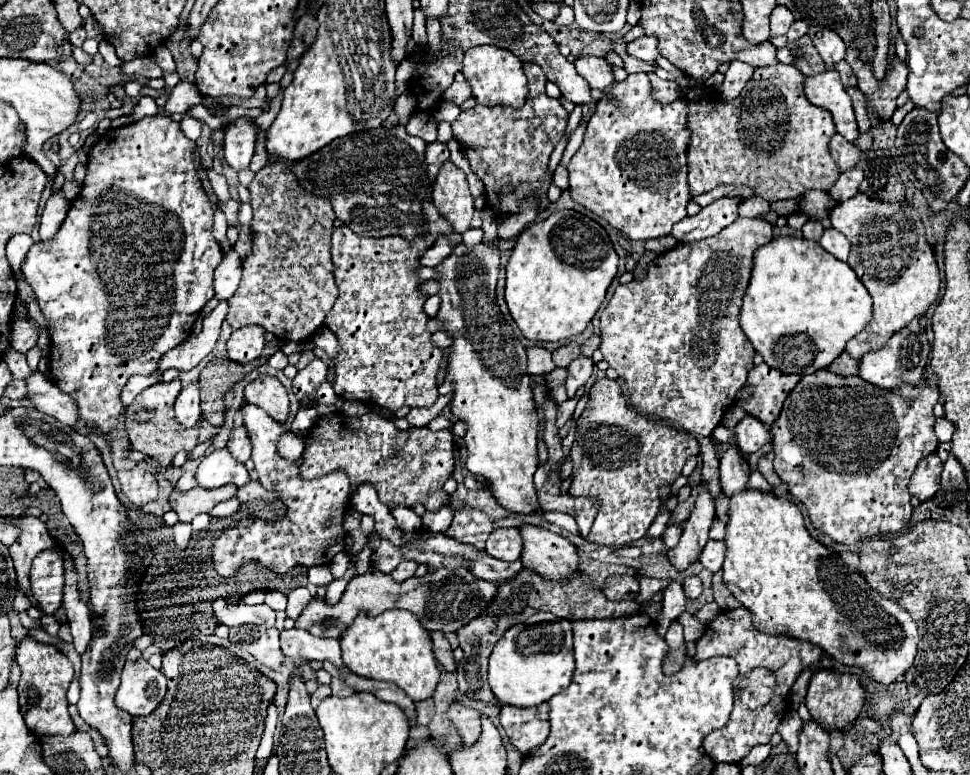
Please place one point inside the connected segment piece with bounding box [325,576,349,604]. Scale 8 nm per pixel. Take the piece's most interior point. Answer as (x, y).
(335, 591)

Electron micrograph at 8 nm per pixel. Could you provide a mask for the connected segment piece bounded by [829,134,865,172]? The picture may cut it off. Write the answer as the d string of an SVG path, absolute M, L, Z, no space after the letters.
M835 134L831 138L829 152L831 152L831 156L833 156L833 160L835 160L835 164L837 164L837 168L841 172L853 168L865 156L865 152L861 152L859 148L855 148L855 144L847 142L841 134Z

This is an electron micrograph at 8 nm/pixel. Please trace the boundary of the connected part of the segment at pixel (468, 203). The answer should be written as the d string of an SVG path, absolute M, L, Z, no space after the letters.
M447 160L437 174L433 184L433 202L457 232L469 230L475 212L473 196L469 192L467 176L451 160Z

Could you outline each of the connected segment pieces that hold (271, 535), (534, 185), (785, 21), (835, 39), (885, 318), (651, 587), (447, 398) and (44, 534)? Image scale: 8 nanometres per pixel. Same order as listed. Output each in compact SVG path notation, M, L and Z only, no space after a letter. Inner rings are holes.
M243 404L239 408L245 418L245 428L249 432L251 444L253 444L253 462L255 470L259 474L259 482L267 490L275 490L281 494L281 502L285 504L285 516L275 522L267 522L255 516L227 516L231 518L231 524L221 532L221 536L213 544L213 562L215 570L221 578L233 578L237 570L247 562L259 562L265 568L269 568L275 574L287 574L295 566L323 566L331 564L333 556L345 550L345 538L347 532L343 530L343 518L345 508L349 508L349 494L351 494L351 482L349 476L343 470L335 470L327 476L315 478L305 482L299 476L301 458L295 462L287 462L277 452L277 442L283 432L287 432L279 422L269 418L265 410Z
M531 62L524 63L523 69L529 88L523 108L515 110L507 106L475 104L469 110L461 110L457 120L451 124L453 138L463 146L471 170L485 184L485 200L497 216L517 214L521 210L521 202L531 196L537 198L539 212L549 208L547 190L553 182L553 172L549 172L549 156L561 140L569 120L569 114L561 106L561 102L545 94L547 78L543 70ZM515 190L521 190L521 194L507 196Z
M775 6L773 12L771 12L771 36L777 36L777 34L787 34L789 26L795 22L793 14L785 8L785 6Z
M809 26L807 34L811 36L813 46L817 48L817 52L821 54L821 58L825 60L825 64L829 68L833 68L837 62L841 62L845 58L845 42L833 30Z
M859 192L849 200L837 202L829 218L831 226L849 238L851 256L847 264L873 298L871 322L845 346L855 360L861 360L863 354L879 350L897 330L929 310L939 294L939 268L933 248L927 242L921 216L907 200L877 202Z
M642 577L640 578L640 590L635 601L640 604L650 599L656 592L659 590L665 590L667 586L670 584L669 579L654 579L650 577Z
M453 394L439 395L437 402L431 408L411 408L409 414L405 416L409 420L409 424L413 426L427 426L435 416L439 416L439 412L451 402Z
M21 516L21 520L13 520L13 522L21 524L21 536L9 548L13 564L15 564L15 572L17 572L17 584L19 589L23 591L23 594L33 602L33 606L40 609L30 589L29 573L31 563L37 552L43 552L47 548L55 550L55 544L53 544L53 540L51 540L45 524L39 518Z

